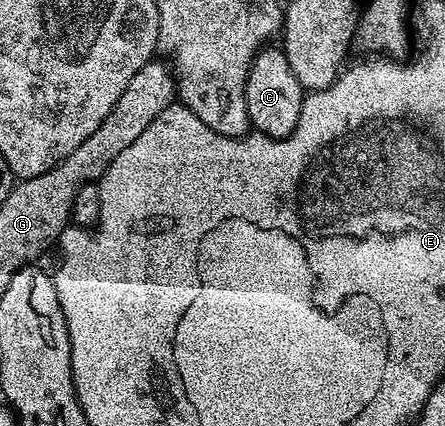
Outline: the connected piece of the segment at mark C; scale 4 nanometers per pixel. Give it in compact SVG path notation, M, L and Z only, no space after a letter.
M266 45L258 51L249 70L245 82L245 100L247 101L247 117L253 131L262 131L272 139L286 139L299 125L299 113L306 97L295 73L291 73L291 65L287 65L287 57L280 46Z

